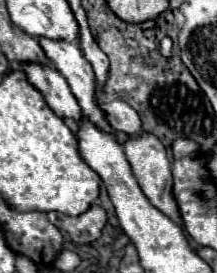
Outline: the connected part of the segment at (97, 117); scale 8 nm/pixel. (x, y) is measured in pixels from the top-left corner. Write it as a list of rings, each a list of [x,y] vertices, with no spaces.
[[[39,39],[45,55],[53,63],[53,67],[67,79],[73,95],[77,97],[83,115],[87,121],[91,121],[97,129],[103,133],[115,135],[117,143],[127,143],[129,135],[123,135],[121,131],[115,131],[105,117],[105,111],[99,107],[95,97],[95,73],[91,71],[91,65],[81,53],[81,47],[77,43],[63,43],[63,41],[51,41],[51,39]]]

